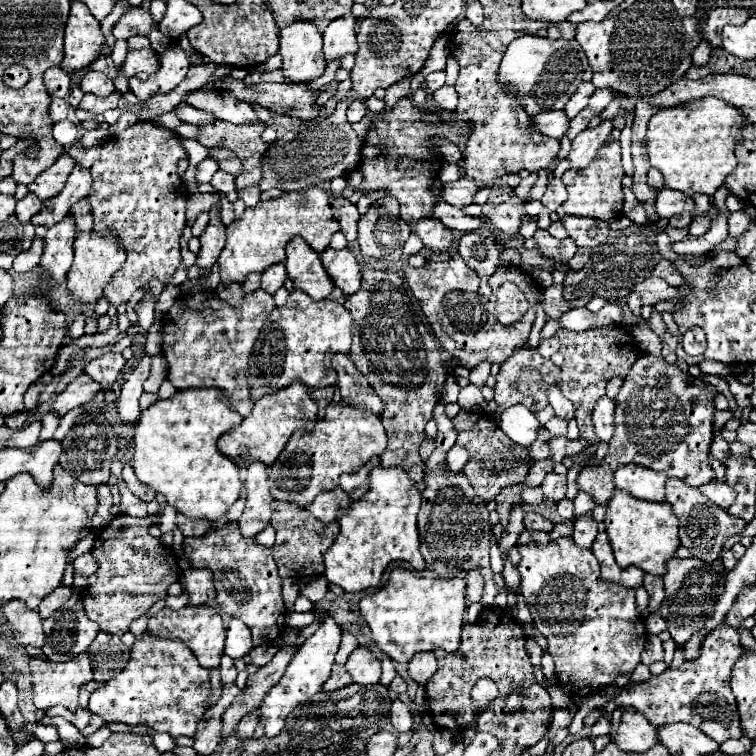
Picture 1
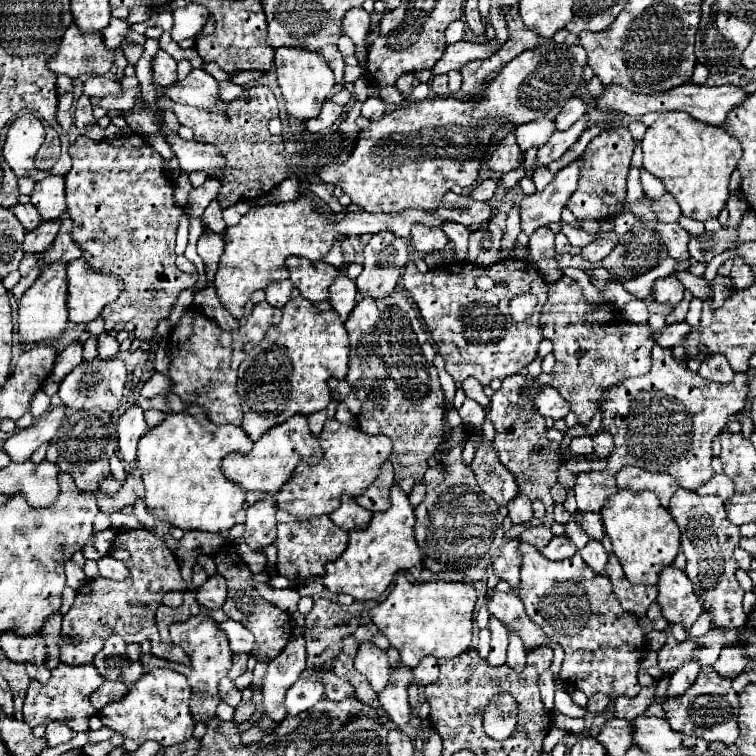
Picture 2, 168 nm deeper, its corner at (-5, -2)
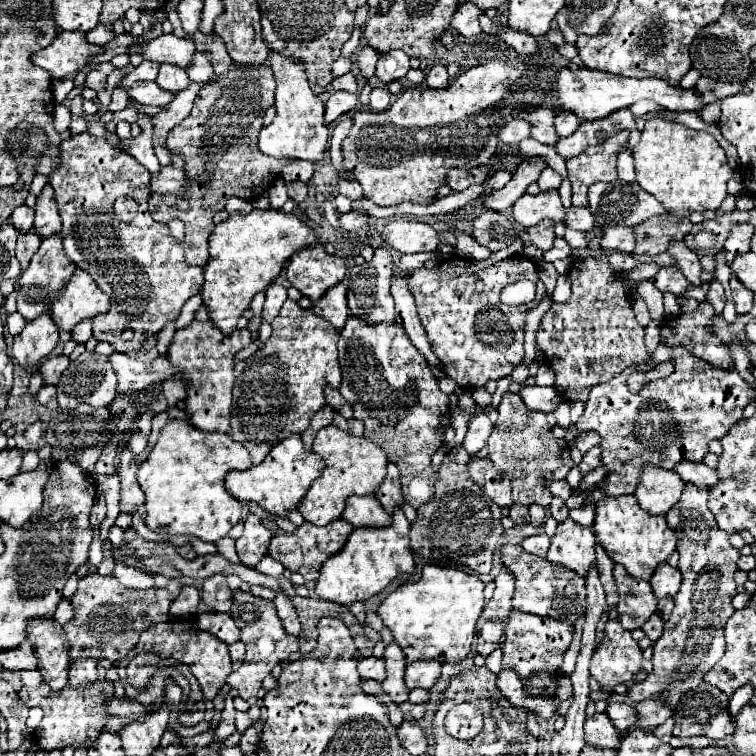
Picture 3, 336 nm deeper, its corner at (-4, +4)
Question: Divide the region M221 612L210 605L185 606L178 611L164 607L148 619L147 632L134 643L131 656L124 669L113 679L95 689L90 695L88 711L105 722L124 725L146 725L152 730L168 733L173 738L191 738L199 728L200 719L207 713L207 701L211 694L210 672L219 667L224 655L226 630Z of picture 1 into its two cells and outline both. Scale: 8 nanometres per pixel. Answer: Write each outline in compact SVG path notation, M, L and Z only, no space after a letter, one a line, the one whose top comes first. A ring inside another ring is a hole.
M210 605L185 606L178 611L164 607L148 619L147 632L154 637L162 639L177 640L184 643L189 651L196 656L196 660L204 669L214 669L219 667L224 655L226 630L224 621L220 617L221 612L216 611Z
M144 632L134 643L125 668L91 693L87 709L105 722L146 725L173 738L191 738L199 728L200 719L207 713L211 694L208 670L201 667L184 643Z

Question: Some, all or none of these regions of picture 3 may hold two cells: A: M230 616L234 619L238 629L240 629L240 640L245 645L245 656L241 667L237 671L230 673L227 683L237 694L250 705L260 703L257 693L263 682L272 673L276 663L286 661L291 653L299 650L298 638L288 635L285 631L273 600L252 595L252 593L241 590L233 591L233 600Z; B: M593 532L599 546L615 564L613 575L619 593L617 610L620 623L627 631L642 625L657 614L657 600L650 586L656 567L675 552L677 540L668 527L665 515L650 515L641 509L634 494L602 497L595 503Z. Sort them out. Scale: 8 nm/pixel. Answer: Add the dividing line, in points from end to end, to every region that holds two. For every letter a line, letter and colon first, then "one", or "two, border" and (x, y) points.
A: one
B: two, border (615, 564), (621, 564), (634, 577), (648, 582)

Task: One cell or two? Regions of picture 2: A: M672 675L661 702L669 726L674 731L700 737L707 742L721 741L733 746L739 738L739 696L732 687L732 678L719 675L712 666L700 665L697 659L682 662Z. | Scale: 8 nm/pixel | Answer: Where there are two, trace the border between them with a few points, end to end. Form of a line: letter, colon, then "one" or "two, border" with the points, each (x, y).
A: two, border (702, 666), (698, 670), (694, 681), (685, 690), (678, 695), (667, 695), (665, 697)

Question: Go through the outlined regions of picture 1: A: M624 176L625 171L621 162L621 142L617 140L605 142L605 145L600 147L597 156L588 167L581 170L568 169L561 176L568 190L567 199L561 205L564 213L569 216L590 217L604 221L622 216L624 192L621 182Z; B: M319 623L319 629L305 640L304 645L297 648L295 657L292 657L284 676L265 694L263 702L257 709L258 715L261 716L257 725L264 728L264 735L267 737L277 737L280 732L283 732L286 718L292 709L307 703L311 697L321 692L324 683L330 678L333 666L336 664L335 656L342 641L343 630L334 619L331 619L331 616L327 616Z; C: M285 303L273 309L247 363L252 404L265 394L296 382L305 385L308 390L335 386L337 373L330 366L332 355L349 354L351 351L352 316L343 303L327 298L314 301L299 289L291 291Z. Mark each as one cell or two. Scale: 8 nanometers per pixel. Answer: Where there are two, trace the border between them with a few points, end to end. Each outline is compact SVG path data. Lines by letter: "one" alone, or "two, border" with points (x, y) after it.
A: one
B: one
C: one

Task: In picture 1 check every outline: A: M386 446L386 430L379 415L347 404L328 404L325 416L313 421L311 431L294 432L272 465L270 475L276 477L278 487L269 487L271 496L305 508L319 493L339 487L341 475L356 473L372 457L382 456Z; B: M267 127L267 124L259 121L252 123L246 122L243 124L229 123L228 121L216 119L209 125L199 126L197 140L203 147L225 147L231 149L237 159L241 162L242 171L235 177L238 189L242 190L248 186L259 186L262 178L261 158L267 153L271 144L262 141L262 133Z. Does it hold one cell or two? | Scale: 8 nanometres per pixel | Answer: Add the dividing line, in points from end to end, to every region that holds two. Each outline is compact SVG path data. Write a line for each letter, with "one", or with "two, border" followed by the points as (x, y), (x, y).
A: one
B: one

